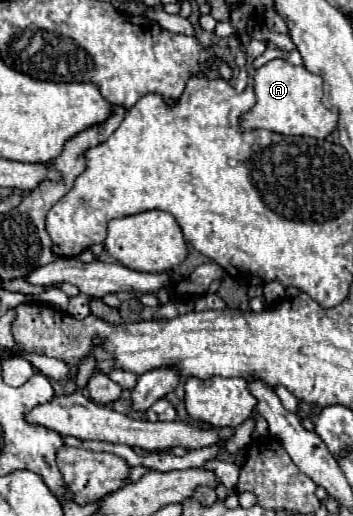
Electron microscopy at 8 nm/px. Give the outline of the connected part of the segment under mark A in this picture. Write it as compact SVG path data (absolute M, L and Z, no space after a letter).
M274 59L256 71L252 83L256 103L240 117L242 131L268 129L280 135L308 135L324 139L336 129L334 113L322 105L322 77L314 77L314 73L304 67L296 67L286 59Z

